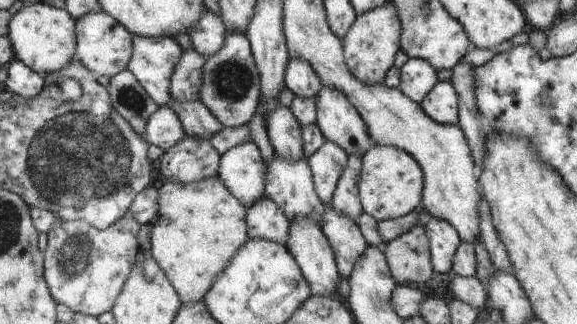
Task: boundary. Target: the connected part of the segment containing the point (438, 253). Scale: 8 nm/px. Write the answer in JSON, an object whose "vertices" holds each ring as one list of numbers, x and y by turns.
{"vertices":[[433,218,423,226,430,244,431,264,435,272,447,274,452,270,455,251,461,242,449,222]]}

